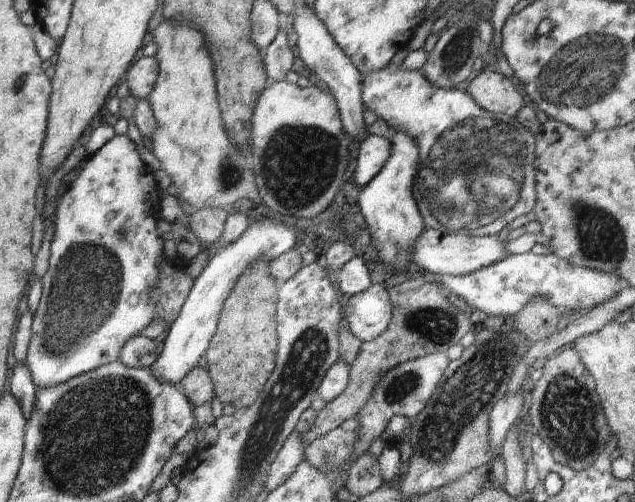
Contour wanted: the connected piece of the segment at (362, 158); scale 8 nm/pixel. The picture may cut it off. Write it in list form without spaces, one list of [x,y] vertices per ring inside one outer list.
[[[367,134],[360,143],[353,182],[363,188],[385,167],[393,149],[388,136]]]

